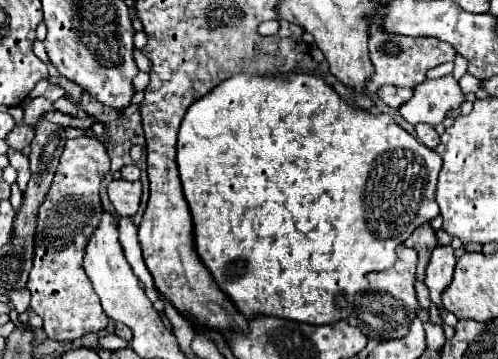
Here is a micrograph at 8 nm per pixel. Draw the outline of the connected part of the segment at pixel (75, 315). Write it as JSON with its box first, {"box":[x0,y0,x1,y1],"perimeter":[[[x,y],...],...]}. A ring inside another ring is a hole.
{"box":[26,136,110,340],"perimeter":[[[80,136],[68,140],[46,196],[46,204],[38,208],[36,254],[26,288],[32,294],[30,308],[42,316],[44,330],[52,340],[76,340],[84,334],[100,332],[108,324],[108,318],[100,306],[100,298],[96,296],[82,268],[84,246],[102,216],[98,188],[108,172],[110,158],[98,138]]]}

